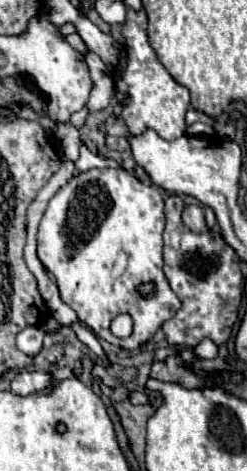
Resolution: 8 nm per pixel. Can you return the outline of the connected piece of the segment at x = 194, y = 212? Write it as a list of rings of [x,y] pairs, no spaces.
[[[190,204],[184,208],[184,214],[182,214],[182,220],[184,224],[192,230],[192,232],[206,232],[206,222],[204,222],[204,210],[202,206],[196,206],[196,204]]]

